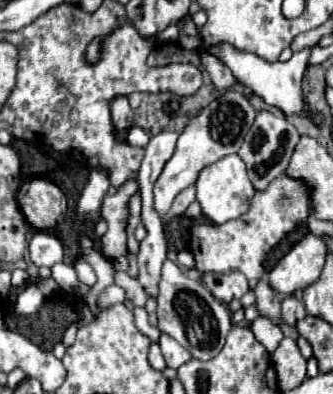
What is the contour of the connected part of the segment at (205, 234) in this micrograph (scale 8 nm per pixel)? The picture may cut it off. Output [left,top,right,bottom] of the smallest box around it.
[189,174,313,288]

